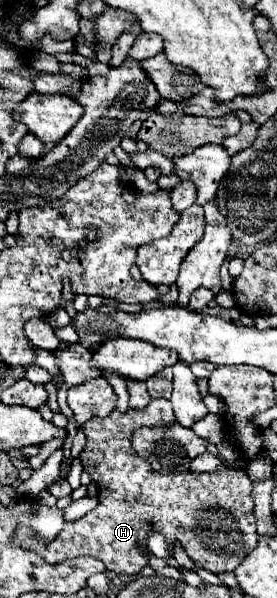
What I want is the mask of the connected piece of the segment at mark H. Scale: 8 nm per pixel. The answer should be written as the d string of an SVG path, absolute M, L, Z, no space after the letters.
M151 400L151 404L145 410L127 410L125 414L119 414L113 410L105 418L87 420L83 424L83 432L87 436L85 450L81 452L79 460L83 464L83 470L91 476L91 480L99 486L97 506L87 512L83 518L75 522L65 522L59 536L49 544L43 546L37 542L37 538L27 530L19 528L17 542L27 548L35 550L41 558L45 558L49 564L61 564L63 560L71 560L77 556L93 556L101 560L107 570L121 574L121 576L137 576L143 566L147 566L147 556L151 554L147 548L147 540L151 534L163 534L167 540L167 552L175 556L175 544L179 542L181 548L187 552L187 556L199 566L213 574L221 572L233 572L247 552L251 552L257 544L257 530L255 530L255 516L253 516L253 482L241 468L229 468L221 466L217 472L211 474L181 474L181 476L163 476L147 464L147 460L139 458L131 444L131 436L135 428L151 428L151 426L167 426L175 422L175 414L169 400Z

